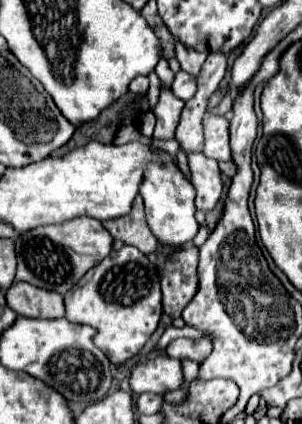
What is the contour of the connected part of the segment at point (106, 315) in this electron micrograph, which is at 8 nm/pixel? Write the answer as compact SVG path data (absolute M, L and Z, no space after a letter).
M125 245L121 251L113 251L103 263L89 269L65 295L65 317L71 323L91 325L97 329L93 341L111 363L123 363L135 357L157 329L161 313L163 307L157 269L131 245Z

